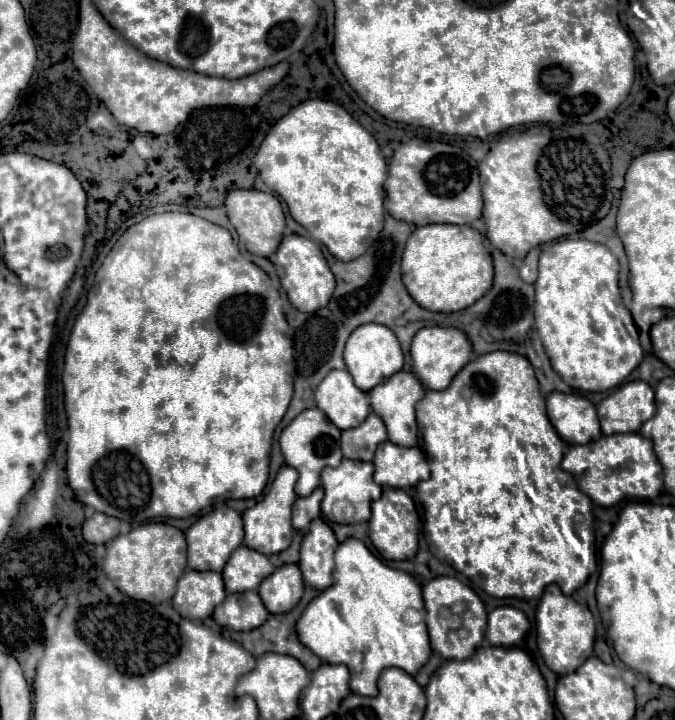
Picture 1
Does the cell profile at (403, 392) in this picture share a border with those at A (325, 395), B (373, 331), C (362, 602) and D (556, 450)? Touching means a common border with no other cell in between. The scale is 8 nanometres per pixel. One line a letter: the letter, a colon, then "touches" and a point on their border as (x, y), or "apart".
A: touches (369, 400)
B: touches (385, 379)
C: apart
D: touches (416, 418)

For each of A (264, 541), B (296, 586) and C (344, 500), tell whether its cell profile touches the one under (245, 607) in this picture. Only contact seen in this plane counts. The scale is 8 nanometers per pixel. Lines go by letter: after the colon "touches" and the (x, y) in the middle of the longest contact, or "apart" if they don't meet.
A: apart
B: touches (262, 601)
C: apart

